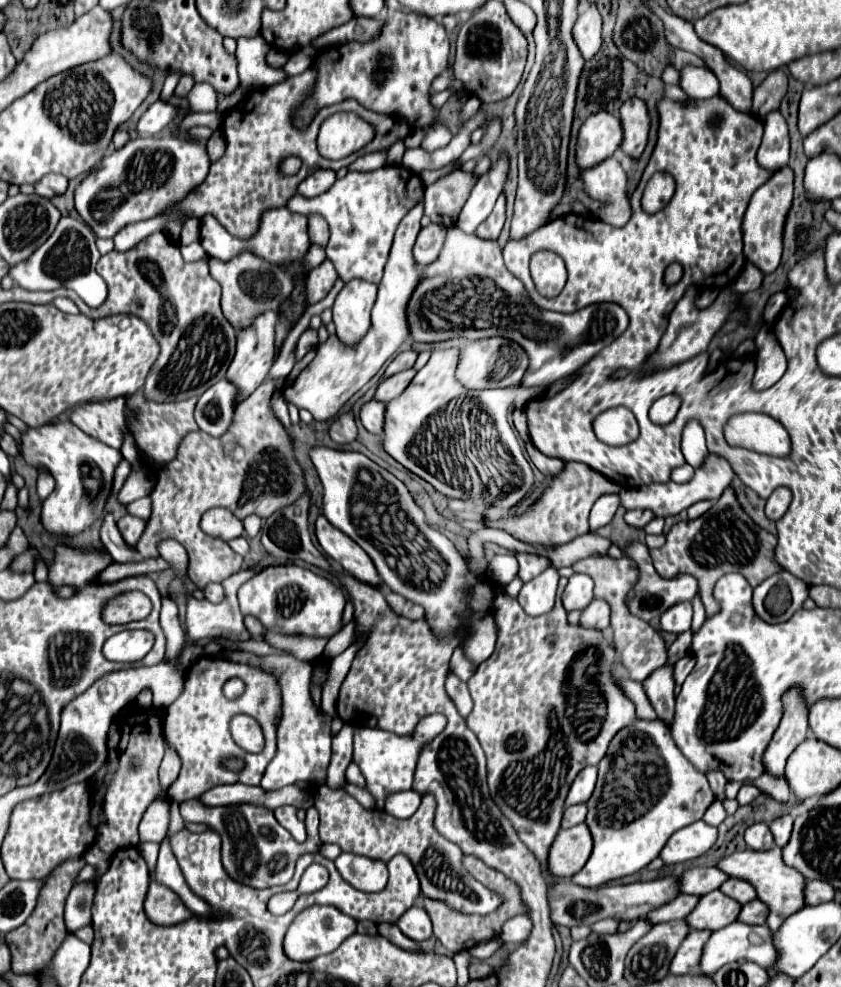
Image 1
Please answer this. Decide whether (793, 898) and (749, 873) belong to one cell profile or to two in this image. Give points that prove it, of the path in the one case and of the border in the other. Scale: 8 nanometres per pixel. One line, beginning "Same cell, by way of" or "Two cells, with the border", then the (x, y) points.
Same cell, by way of (776, 877)

